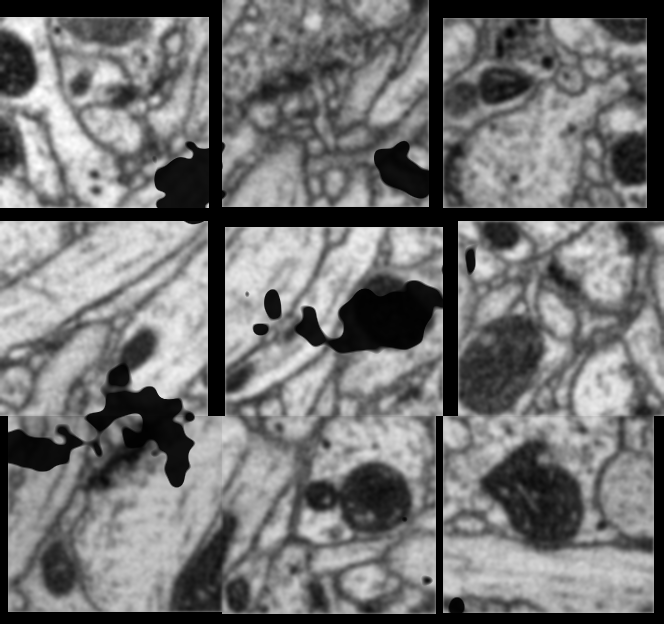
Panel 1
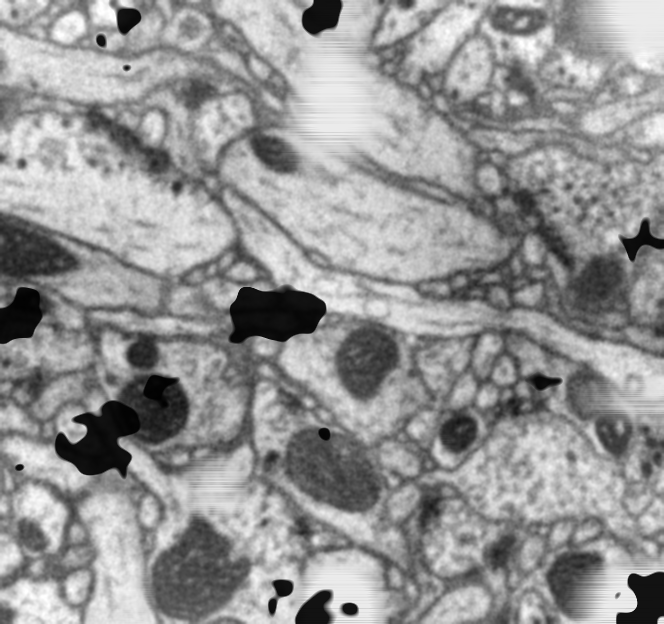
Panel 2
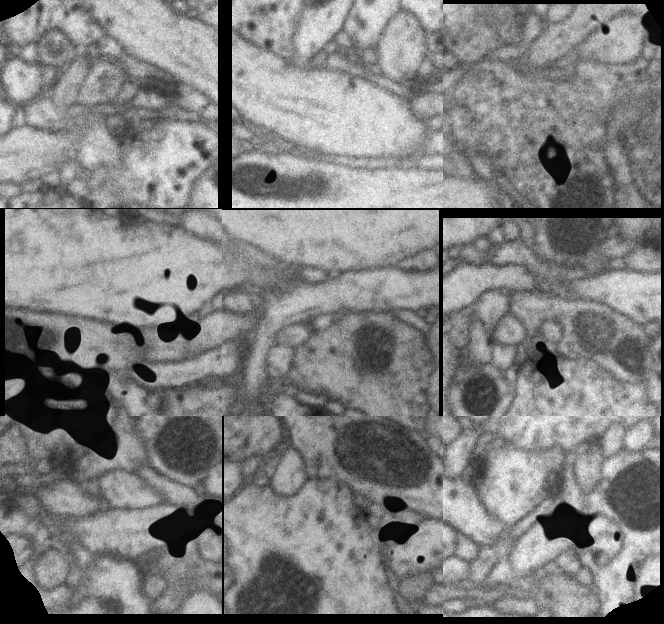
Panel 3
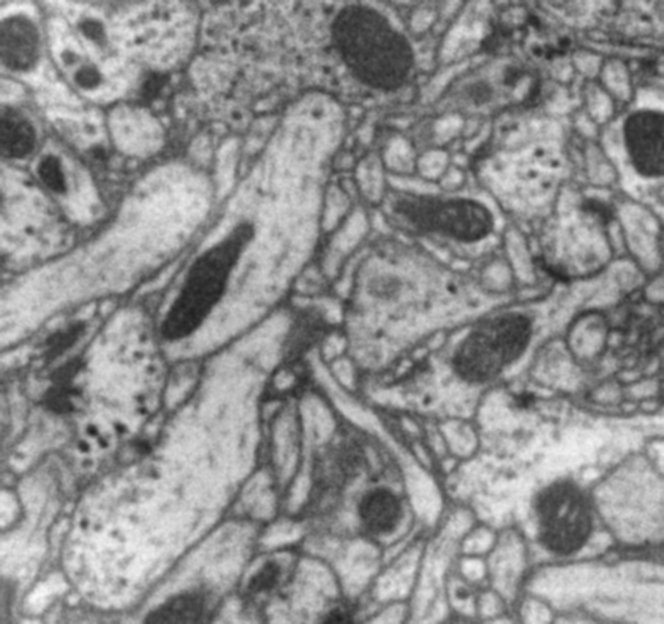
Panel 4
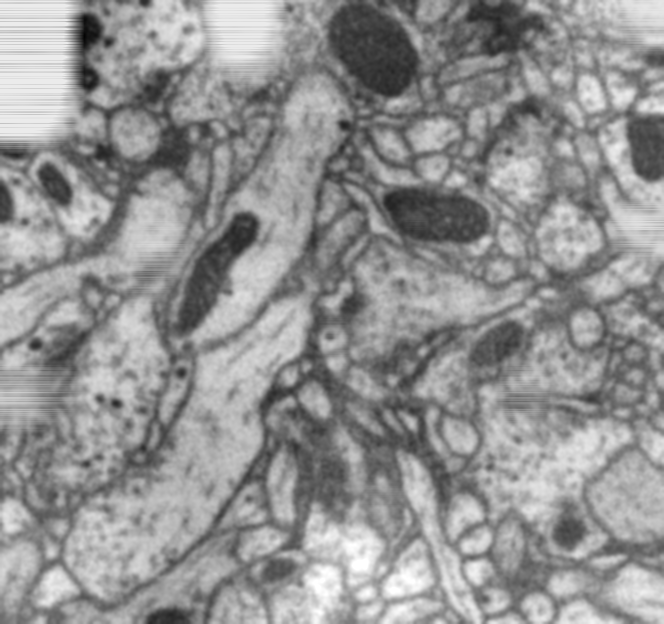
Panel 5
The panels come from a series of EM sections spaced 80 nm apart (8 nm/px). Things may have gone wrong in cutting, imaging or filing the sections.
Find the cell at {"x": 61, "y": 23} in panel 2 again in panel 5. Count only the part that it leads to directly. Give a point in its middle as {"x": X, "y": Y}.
{"x": 16, "y": 519}

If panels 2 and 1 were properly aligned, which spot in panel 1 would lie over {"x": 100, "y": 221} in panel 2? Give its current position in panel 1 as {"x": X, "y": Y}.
{"x": 193, "y": 501}

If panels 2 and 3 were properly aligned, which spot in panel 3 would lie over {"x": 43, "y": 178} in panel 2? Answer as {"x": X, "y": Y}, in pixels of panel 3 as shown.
{"x": 21, "y": 265}

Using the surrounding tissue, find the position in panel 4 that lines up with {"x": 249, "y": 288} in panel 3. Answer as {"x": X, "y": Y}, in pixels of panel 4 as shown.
{"x": 270, "y": 366}

